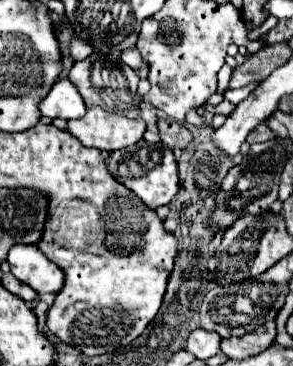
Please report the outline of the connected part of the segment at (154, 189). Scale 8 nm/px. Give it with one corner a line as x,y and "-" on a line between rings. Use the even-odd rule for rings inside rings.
141,140
127,150
111,152
107,158
107,166
109,166
109,172
121,184
125,184
129,190
133,190
151,210
169,204
175,198
175,194
181,190
177,158
175,158
173,150
169,150
163,144
149,144
149,142

